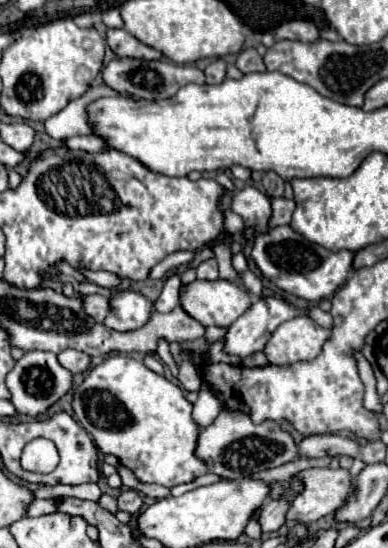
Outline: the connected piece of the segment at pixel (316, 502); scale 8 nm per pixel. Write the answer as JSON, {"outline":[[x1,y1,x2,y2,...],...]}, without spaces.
{"outline":[[314,468,304,470,298,476,304,482,304,492,288,510,288,520,294,522,316,522,322,516,338,510,350,492,354,492,352,476,344,468]]}

